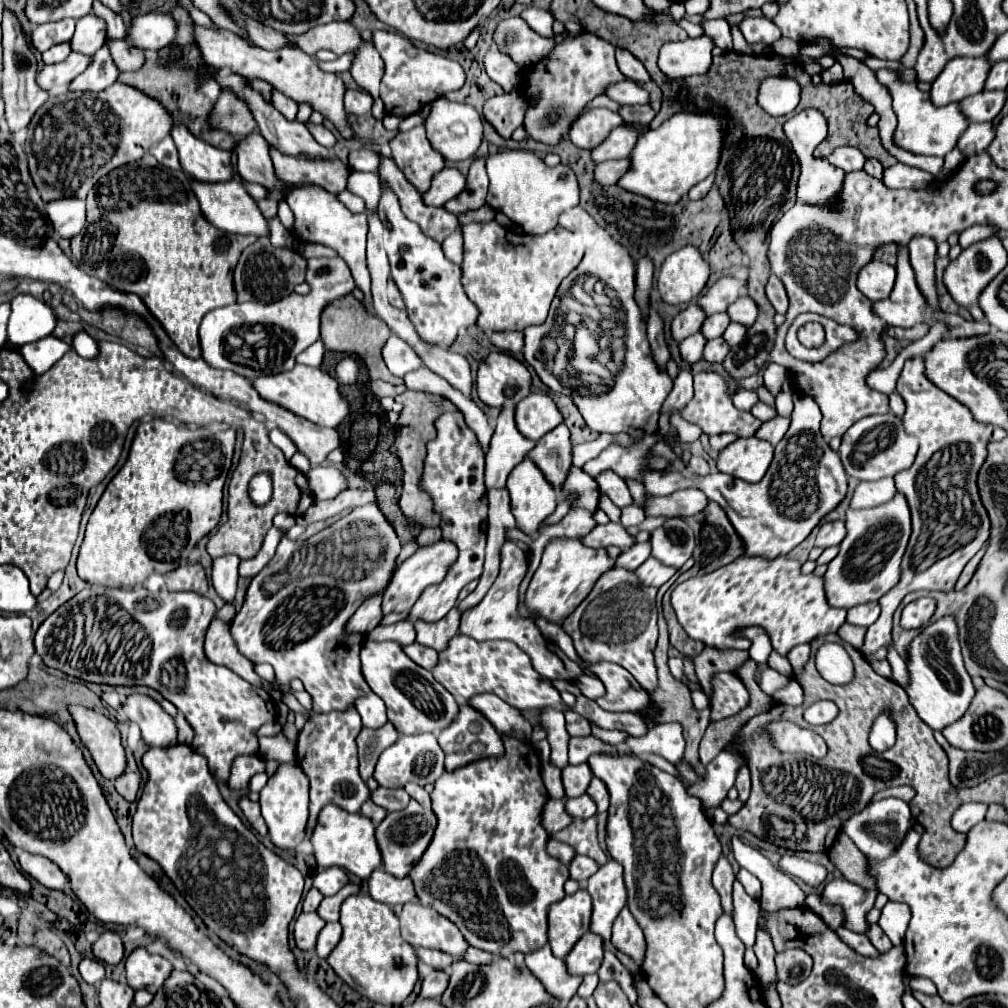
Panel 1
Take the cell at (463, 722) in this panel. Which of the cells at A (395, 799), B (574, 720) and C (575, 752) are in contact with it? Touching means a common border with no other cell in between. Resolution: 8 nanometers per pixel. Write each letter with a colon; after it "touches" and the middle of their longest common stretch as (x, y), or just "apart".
A: apart
B: apart
C: apart

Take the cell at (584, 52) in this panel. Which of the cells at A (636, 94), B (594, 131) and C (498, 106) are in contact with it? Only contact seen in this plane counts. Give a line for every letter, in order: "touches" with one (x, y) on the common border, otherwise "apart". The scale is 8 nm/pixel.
A: touches (614, 84)
B: touches (575, 121)
C: touches (526, 106)

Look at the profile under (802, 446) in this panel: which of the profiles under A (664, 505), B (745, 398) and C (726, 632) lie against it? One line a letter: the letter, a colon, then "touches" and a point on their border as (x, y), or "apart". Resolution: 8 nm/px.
A: touches (681, 489)
B: apart
C: touches (762, 557)

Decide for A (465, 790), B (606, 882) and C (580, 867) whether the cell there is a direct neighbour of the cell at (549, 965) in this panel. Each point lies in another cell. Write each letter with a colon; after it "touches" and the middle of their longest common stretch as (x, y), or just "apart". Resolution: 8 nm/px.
A: touches (537, 950)
B: apart
C: apart

